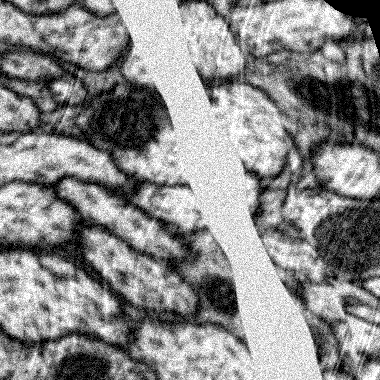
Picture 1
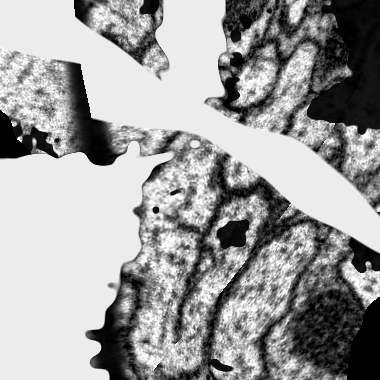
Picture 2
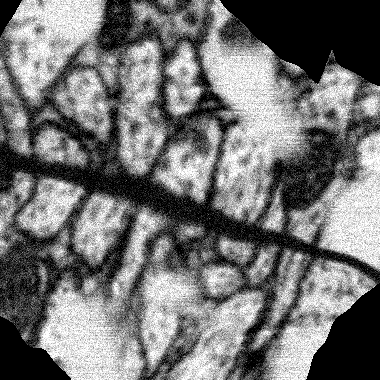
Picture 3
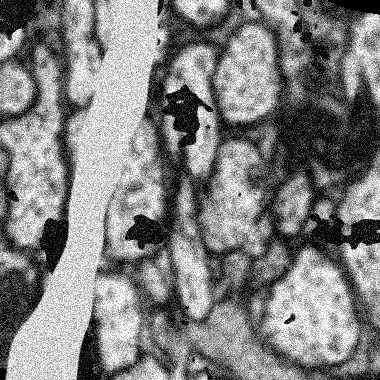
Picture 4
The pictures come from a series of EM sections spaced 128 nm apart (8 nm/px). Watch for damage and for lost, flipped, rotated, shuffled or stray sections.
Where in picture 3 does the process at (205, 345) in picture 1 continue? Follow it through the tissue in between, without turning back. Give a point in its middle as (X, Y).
(42, 26)

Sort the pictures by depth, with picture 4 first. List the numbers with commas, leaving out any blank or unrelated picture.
4, 3, 2, 1

